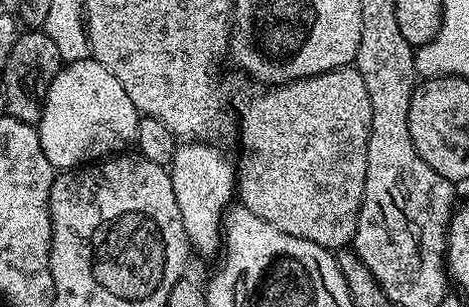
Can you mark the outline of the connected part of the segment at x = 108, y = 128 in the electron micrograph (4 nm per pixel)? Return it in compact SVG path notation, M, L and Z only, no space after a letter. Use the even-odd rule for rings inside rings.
M91 57L67 63L54 76L38 123L42 152L57 171L75 170L81 162L90 164L117 155L120 142L131 143L141 120L140 111L128 102L126 92Z

